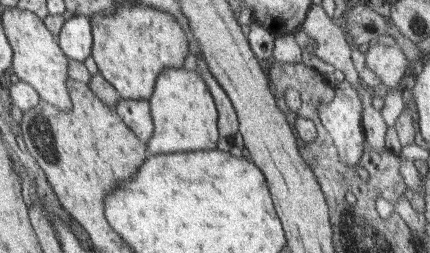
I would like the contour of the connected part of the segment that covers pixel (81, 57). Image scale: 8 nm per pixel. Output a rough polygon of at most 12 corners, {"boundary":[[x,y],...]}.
{"boundary":[[73,16],[60,31],[68,58],[84,62],[93,35],[86,16]]}

